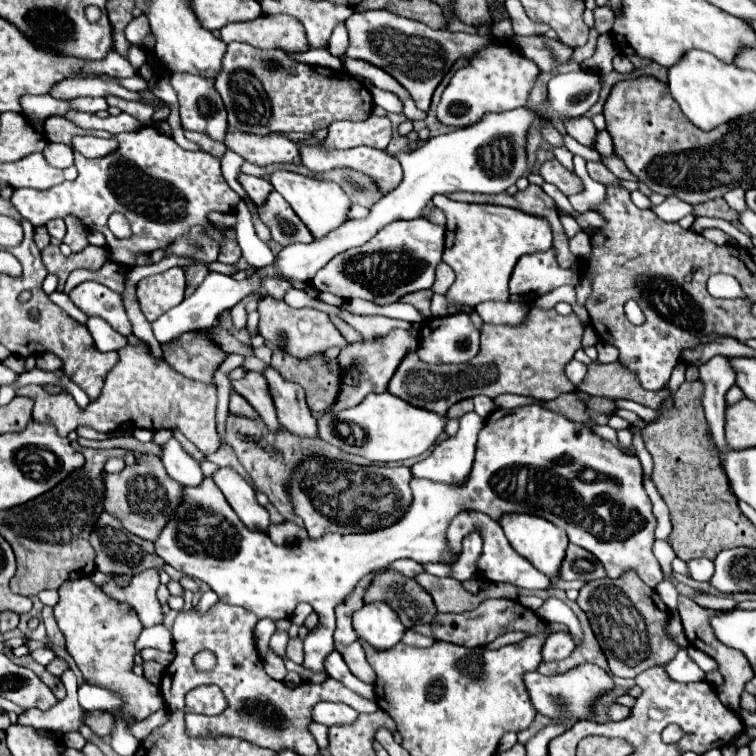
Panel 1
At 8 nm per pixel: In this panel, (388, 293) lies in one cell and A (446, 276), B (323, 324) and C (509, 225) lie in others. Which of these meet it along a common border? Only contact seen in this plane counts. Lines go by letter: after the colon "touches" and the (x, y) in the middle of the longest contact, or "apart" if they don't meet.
A: touches (435, 274)
B: apart
C: touches (444, 243)

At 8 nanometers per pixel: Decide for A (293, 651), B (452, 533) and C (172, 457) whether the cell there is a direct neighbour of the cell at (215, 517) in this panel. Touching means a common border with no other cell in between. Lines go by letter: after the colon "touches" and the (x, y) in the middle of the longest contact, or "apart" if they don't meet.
A: touches (303, 652)
B: touches (454, 517)
C: touches (196, 485)

